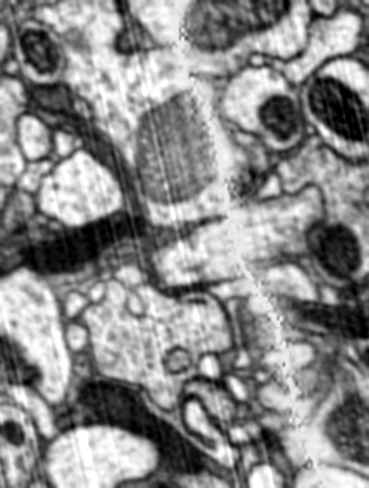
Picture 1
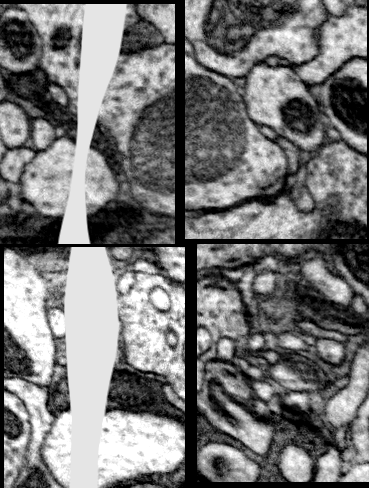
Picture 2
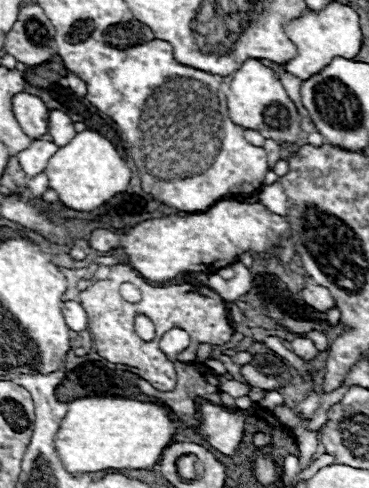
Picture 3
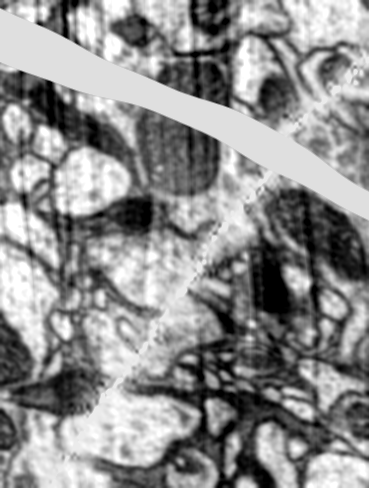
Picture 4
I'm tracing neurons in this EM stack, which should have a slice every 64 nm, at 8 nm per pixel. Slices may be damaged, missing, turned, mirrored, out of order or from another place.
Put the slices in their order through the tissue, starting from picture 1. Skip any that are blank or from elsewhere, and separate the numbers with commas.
1, 2, 3, 4

